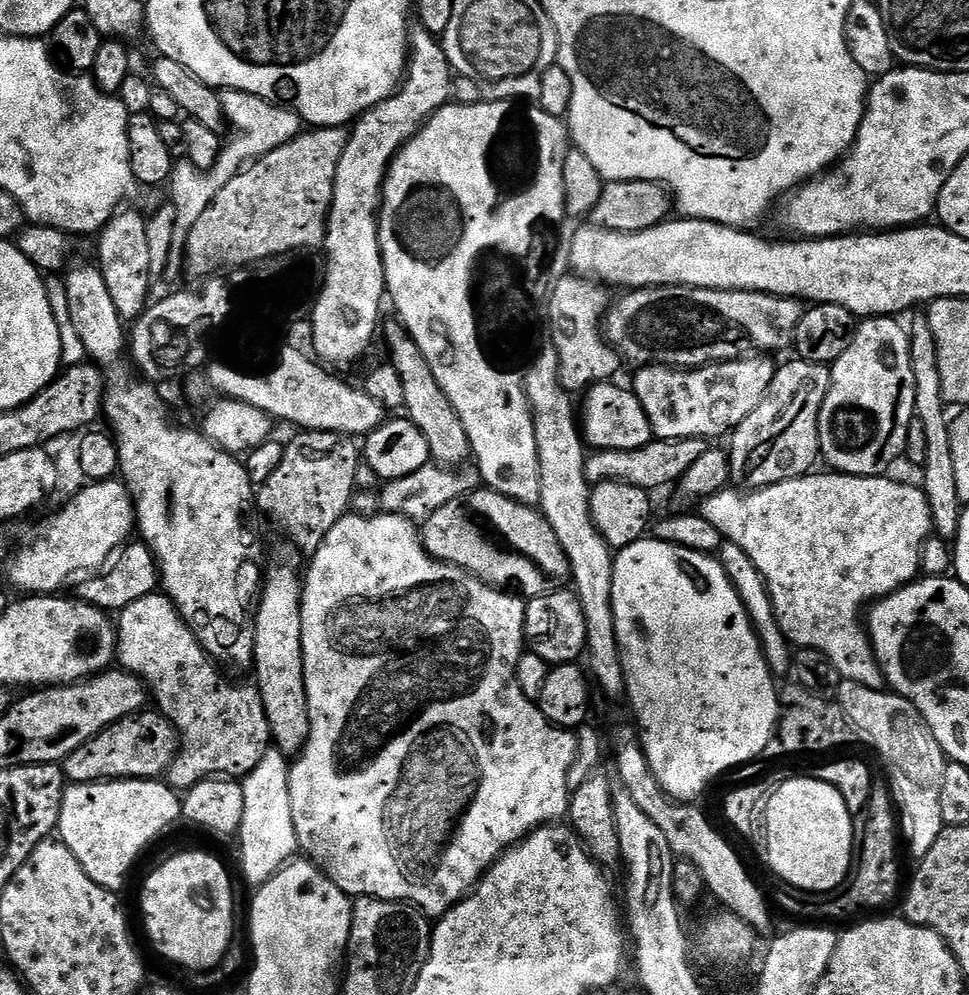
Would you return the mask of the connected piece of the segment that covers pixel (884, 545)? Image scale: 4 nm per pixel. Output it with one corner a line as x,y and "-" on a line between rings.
835,470
823,471
817,471
815,474
807,476
799,476
786,482
771,484
765,488
719,492
702,502
702,514
706,518
706,522
710,522
719,530
721,537
727,543
734,546
742,546
742,550
746,550
747,556
750,557
750,562
754,562
758,574
762,574
762,578
766,582
768,593
774,606
774,614
778,618
778,626
782,629
784,637
788,641
795,645
796,648
813,648
822,654
826,654
826,658
830,658
830,662
834,662
834,666
841,678
850,682
858,682
867,688
883,689
886,684
884,672
880,668
880,663
876,661
872,642
868,638
868,630
865,621
862,619
862,612
860,616
860,608
865,607
864,609
867,609
875,604
876,601
883,600
891,592
897,592
898,589
911,584
913,580
921,575
920,555
924,549
924,543
934,532
930,506
926,502
926,494
923,487
916,485
915,488
912,484
899,484
896,480
888,480
889,477
887,475
848,476
845,472

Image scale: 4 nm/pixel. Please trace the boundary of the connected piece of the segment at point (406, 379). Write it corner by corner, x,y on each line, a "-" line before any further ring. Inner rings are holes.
399,322
387,324
385,323
382,328
382,340
384,336
389,350
392,351
390,363
394,366
394,370
398,370
398,378
402,378
402,387
406,394
403,411
407,419
411,420
414,426
418,426
418,430
422,430
422,438
426,438
429,457
435,463
441,466
463,465
460,463
471,457
472,447
454,406
450,406
450,398
446,398
442,386
438,386
434,370
430,370
430,362
426,362
414,338
405,332
404,325

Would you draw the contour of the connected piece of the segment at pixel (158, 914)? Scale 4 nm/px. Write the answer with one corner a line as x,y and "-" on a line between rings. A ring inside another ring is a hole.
180,852
158,865
144,884
140,908
153,946
172,964
203,974
217,968
233,947
232,880
223,862
208,852

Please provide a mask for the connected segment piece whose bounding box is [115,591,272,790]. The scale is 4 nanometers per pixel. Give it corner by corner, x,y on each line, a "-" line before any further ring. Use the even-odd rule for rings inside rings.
155,591
138,602
130,602
118,613
116,626
116,660
119,667
144,681
151,699
161,716
176,728
178,751
166,773
168,787
187,790
203,780
213,778
243,778
249,776
270,750
272,731
262,706
260,692
254,686
235,688
220,677
221,669
204,651
198,638
177,610
172,599

